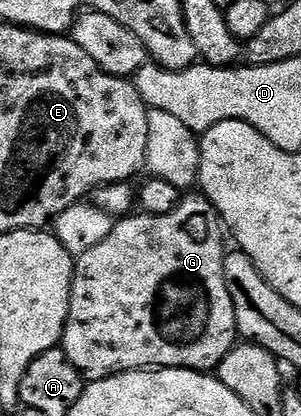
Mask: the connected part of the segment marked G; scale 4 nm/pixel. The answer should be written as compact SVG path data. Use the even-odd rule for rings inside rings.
M195 194L189 198L181 199L180 204L170 212L170 214L162 214L161 216L146 216L143 214L129 214L123 218L117 219L112 226L110 238L106 238L98 246L94 246L94 250L90 250L87 254L75 257L74 267L72 269L72 289L70 290L70 310L68 311L68 321L64 327L64 339L62 347L66 358L70 358L70 362L74 362L74 366L79 370L85 381L105 380L111 376L117 376L123 372L134 372L137 370L155 370L157 368L188 368L192 372L211 373L213 370L219 369L222 358L226 358L226 354L230 354L230 350L236 347L238 343L238 333L236 331L236 319L234 318L234 302L230 302L230 290L226 290L226 274L224 273L224 257L226 255L226 247L224 248L224 236L226 240L226 228L222 223L219 214L216 213L216 207L205 200L203 195Z

